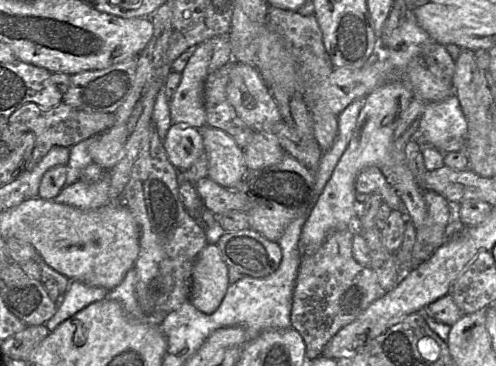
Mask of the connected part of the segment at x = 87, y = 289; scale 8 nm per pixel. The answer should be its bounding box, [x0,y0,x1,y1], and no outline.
[45,280,108,332]

